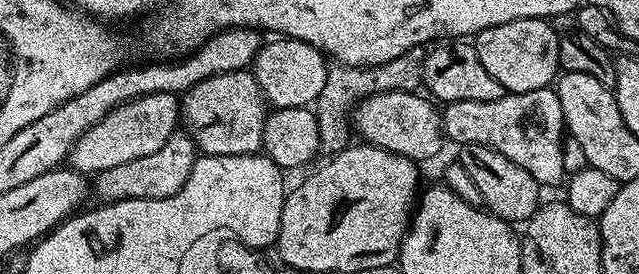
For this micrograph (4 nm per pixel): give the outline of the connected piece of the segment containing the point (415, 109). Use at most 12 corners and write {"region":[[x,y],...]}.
{"region":[[381,92],[354,109],[365,143],[415,162],[444,145],[439,105]]}

